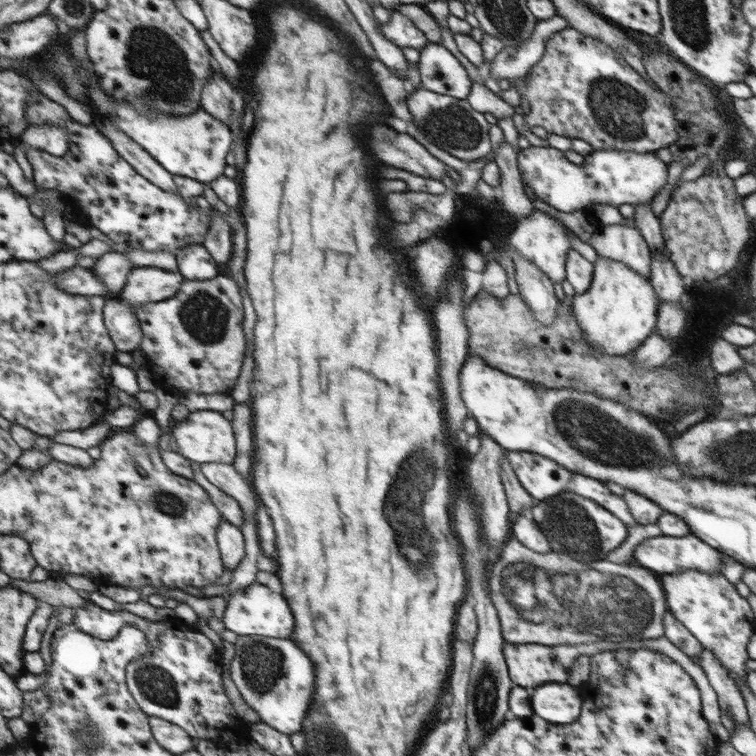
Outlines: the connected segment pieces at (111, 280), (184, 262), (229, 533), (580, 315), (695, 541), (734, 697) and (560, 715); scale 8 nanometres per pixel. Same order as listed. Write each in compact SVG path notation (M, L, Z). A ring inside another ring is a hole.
M114 251L99 259L98 266L92 269L105 281L106 286L117 297L125 289L126 280L132 274L134 264L130 262L125 252Z
M186 245L176 251L179 272L188 280L202 281L218 276L218 265L204 245Z
M225 521L219 529L218 541L220 543L221 558L226 565L226 572L233 573L247 555L244 533L236 525Z
M598 256L594 263L593 282L589 290L571 298L575 316L580 323L584 337L594 348L613 356L624 356L638 346L657 328L660 310L660 297L650 281L650 277L641 276L636 269L622 264L620 260Z
M658 536L657 538L648 538L642 544L636 546L632 556L634 563L642 565L644 568L650 568L659 575L676 575L676 573L684 573L684 570L698 570L706 575L721 574L722 558L720 552L716 551L712 546L708 546L700 541L696 536L672 537Z
M702 648L702 653L698 655L700 666L707 674L709 683L717 692L719 707L735 722L735 724L751 724L751 719L747 713L745 698L738 688L736 682L729 677L727 670L720 665L716 656Z
M544 684L532 692L536 716L552 724L573 723L581 713L582 695L570 684Z

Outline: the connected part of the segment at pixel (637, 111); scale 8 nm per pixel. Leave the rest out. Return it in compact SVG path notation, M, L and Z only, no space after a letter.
M568 27L548 38L543 54L526 76L515 80L517 89L521 90L530 106L528 115L524 114L525 125L529 129L531 126L541 126L558 136L579 138L588 142L593 150L631 150L642 154L669 147L680 138L676 120L678 112L673 98L652 90L618 51L602 41Z

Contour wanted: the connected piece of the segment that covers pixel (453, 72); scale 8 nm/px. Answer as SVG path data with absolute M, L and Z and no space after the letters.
M429 43L419 51L416 66L422 88L459 100L468 99L473 82L464 66L440 43Z

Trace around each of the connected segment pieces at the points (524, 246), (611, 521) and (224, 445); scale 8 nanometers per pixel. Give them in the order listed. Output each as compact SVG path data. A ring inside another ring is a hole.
M535 209L528 218L518 221L508 241L526 260L533 261L538 268L542 269L542 272L545 272L550 280L555 280L556 283L564 280L564 264L568 262L568 250L572 244L566 234L566 228L562 228L562 224L558 220Z
M564 491L558 496L545 498L538 506L532 508L532 514L553 550L569 554L575 560L592 562L594 558L597 560L606 557L628 536L628 528L612 512L603 508L597 501L586 500L574 492Z
M203 410L191 412L186 419L173 423L171 432L176 441L179 452L188 460L196 463L226 463L230 464L237 458L234 433L230 422L218 414L218 411Z

